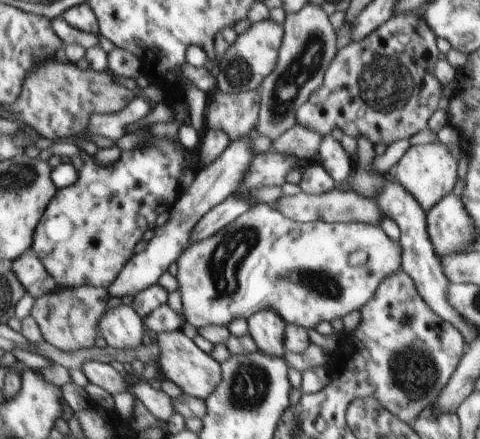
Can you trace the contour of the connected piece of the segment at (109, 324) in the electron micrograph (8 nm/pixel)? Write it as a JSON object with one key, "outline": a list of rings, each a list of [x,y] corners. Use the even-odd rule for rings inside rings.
{"outline":[[[124,304],[109,309],[99,321],[98,333],[108,346],[120,349],[138,349],[143,345],[145,326],[131,306]]]}

